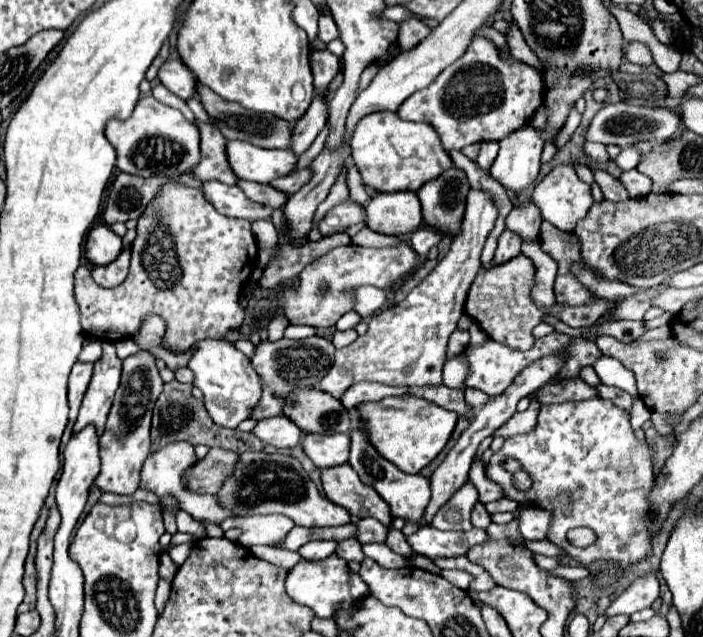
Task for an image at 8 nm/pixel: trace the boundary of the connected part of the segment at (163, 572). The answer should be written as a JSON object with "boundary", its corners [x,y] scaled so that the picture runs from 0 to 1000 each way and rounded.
{"boundary":[[[230,868],[230,874],[228,874],[228,909],[245,912],[248,903],[250,903],[250,890],[248,890],[242,871],[239,868]]]}

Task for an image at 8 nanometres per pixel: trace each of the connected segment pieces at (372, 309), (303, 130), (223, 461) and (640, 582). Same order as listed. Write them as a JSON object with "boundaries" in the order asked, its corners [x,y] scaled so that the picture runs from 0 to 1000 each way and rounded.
{"boundaries":[[[[512,451],[504,466],[504,488],[515,498],[529,498],[546,482],[546,466],[549,463],[543,463],[543,457],[538,457],[535,451]]],[[[452,146],[447,159],[441,162],[438,174],[432,177],[432,184],[424,187],[421,196],[415,199],[415,234],[413,237],[421,237],[421,243],[430,243],[444,228],[450,212],[458,206],[464,193],[464,181],[467,181],[464,159]]],[[[302,702],[287,724],[267,736],[267,746],[262,746],[262,752],[267,752],[267,765],[273,765],[273,771],[307,774],[319,752],[330,746],[336,727],[339,727],[336,711]]],[[[930,900],[913,906],[913,909],[905,909],[868,953],[859,965],[865,969],[873,969],[873,965],[899,965],[910,956],[919,956],[925,953],[933,937],[939,934],[939,918],[936,918],[936,909]]]]}

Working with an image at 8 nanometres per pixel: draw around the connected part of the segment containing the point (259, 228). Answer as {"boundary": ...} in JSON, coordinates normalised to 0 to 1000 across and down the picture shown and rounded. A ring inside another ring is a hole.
{"boundary":[[[385,347],[358,349],[357,358],[368,391],[381,391],[395,381],[395,366]]]}

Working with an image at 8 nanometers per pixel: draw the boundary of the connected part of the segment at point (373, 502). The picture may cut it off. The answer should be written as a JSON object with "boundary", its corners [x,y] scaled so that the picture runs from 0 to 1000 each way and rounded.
{"boundary":[[[495,727],[461,736],[458,761],[464,780],[472,790],[495,799],[498,808],[532,812],[543,824],[555,827],[558,808],[552,808],[552,790],[546,790],[546,783],[541,783],[529,765],[512,758],[512,752],[506,752],[506,739],[501,739]]]}

